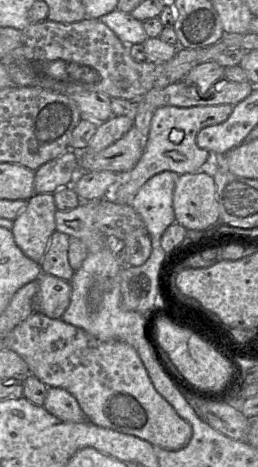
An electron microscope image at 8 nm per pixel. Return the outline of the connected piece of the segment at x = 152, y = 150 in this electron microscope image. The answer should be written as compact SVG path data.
M221 104L192 107L162 106L156 108L152 116L147 143L140 160L131 171L125 173L125 180L123 180L117 188L116 192L113 193L113 196L105 199L113 199L114 202L131 205L132 199L144 183L162 171L172 171L182 175L185 173L202 171L208 167L211 168L212 155L210 152L197 145L197 134L204 127L220 124L227 120L233 111L233 107L234 105Z

